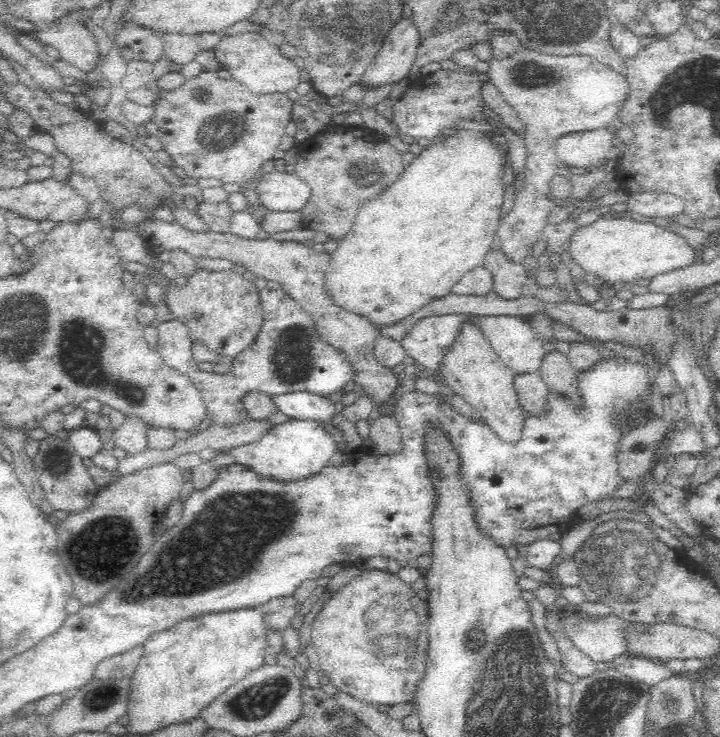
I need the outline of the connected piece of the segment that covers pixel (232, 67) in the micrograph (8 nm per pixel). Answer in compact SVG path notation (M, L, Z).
M246 31L235 35L222 35L214 53L235 81L246 85L256 94L286 94L300 84L300 71L303 65L298 60L284 56L277 46L272 46L260 37L258 32Z

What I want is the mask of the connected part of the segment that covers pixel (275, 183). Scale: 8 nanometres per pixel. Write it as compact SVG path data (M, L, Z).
M272 171L261 178L256 192L263 208L276 212L300 211L312 196L312 189L296 173Z

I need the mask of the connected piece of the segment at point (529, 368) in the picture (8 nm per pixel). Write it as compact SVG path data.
M480 317L481 332L492 341L504 365L516 375L539 374L547 354L544 343L522 317Z

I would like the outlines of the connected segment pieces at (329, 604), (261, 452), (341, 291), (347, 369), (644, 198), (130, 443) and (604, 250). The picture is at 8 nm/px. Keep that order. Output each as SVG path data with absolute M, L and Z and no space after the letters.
M364 569L356 578L352 578L346 585L339 588L331 597L326 600L321 610L316 614L311 626L311 644L319 658L319 667L325 671L330 678L330 682L341 690L342 693L348 693L350 696L364 701L365 703L379 706L381 704L388 704L392 706L394 704L400 704L401 702L411 702L415 700L415 694L418 688L418 683L424 678L426 672L426 656L428 656L429 649L429 632L426 632L426 628L429 628L428 622L420 622L422 624L422 634L420 634L420 652L416 656L416 666L414 670L392 670L392 668L386 668L380 660L374 658L372 652L366 650L366 638L362 638L364 634L364 612L366 608L370 606L372 600L376 600L380 594L384 592L404 592L408 594L410 598L418 598L416 590L412 588L410 583L406 583L400 579L398 572L392 574L392 572L386 572L386 570L379 569Z
M292 419L282 426L272 428L268 436L256 442L237 446L230 453L236 462L261 477L280 483L300 483L316 478L324 467L328 467L330 458L336 452L335 440L325 431L323 424L311 420Z
M462 129L455 134L451 133L424 149L411 164L412 166L409 165L406 172L400 175L400 180L396 184L392 184L394 188L388 188L388 192L384 192L384 196L378 196L376 200L372 200L372 202L364 204L364 208L360 208L360 212L353 220L352 230L349 230L348 234L338 242L336 250L330 254L330 262L324 270L323 290L332 303L336 304L336 307L340 307L341 310L366 318L378 332L400 323L400 320L408 318L426 304L452 293L452 289L468 270L482 265L485 256L490 251L492 234L499 227L500 208L508 202L501 178L503 176L503 156L490 140L484 141L477 132Z
M265 286L260 290L259 298L264 318L260 331L249 348L237 355L224 373L199 370L197 364L192 362L190 330L183 321L174 318L156 323L156 351L166 365L184 373L196 385L206 407L204 418L208 417L213 427L234 428L250 420L246 398L252 393L266 393L275 397L289 392L308 391L326 396L340 391L353 381L353 369L348 358L319 337L312 316L284 289L273 290Z
M640 190L626 196L627 206L636 214L649 217L673 218L684 212L686 201L676 195L658 191Z
M128 414L125 420L116 428L113 441L115 446L125 450L128 454L144 450L147 446L148 424L135 414Z
M606 217L590 222L589 225L579 227L571 236L571 247L567 252L581 267L609 284L615 285L622 280L623 283L633 283L642 278L651 278L658 274L679 271L691 267L694 263L702 262L703 247L694 248L688 240L653 222L640 222L624 217Z

